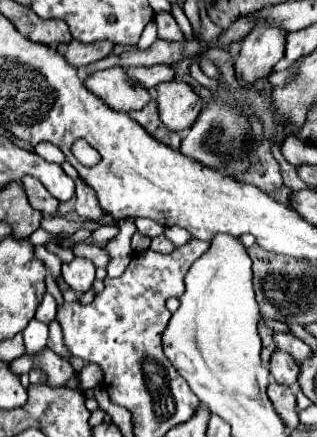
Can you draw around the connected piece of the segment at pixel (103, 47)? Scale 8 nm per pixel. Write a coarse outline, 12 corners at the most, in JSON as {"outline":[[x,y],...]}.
{"outline":[[114,43],[58,45],[74,67],[86,67],[112,53]]}

